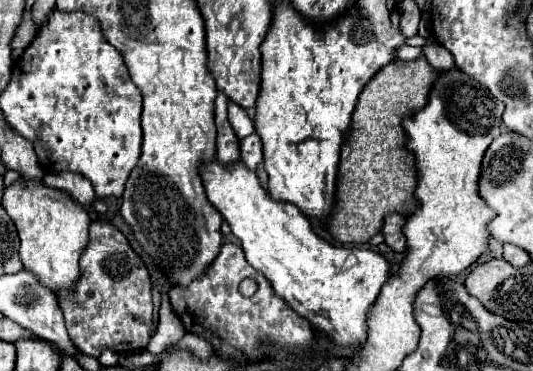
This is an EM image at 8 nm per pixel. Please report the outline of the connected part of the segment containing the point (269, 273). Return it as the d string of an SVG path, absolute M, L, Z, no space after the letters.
M212 158L206 162L200 170L208 200L216 210L222 214L222 218L230 224L232 234L240 240L242 250L246 254L246 260L262 272L274 286L276 294L282 296L290 308L294 308L300 316L310 320L314 326L326 330L334 344L338 346L358 346L366 338L366 314L368 306L376 300L382 284L390 278L386 260L372 252L372 250L360 250L360 248L336 248L322 238L318 238L312 232L312 226L308 218L288 202L276 202L270 198L266 188L262 188L256 172L248 170L242 160L222 166L218 158Z

